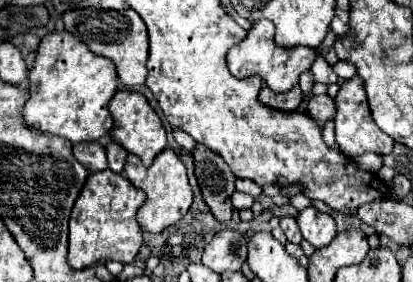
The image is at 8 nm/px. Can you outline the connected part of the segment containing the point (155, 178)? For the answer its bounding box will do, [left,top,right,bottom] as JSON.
[124,148,192,232]

